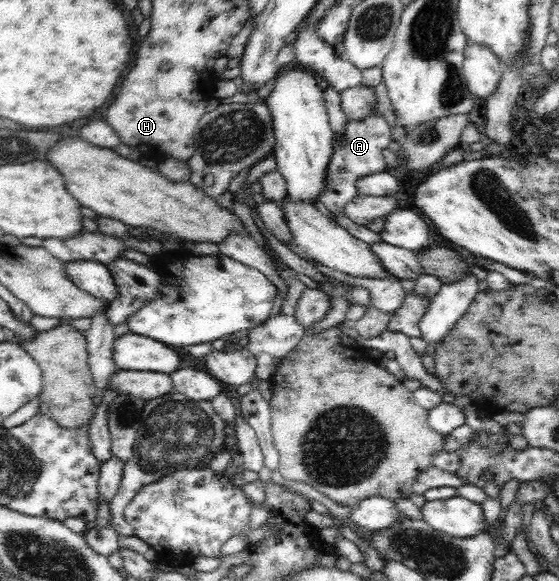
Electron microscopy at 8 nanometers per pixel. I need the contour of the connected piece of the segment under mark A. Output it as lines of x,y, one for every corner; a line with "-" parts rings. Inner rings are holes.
369,113
359,121
347,119
343,133
332,133
331,157
319,199
331,213
343,214
345,204
358,195
359,179
387,169
383,149
387,149
391,141
391,127
381,113

